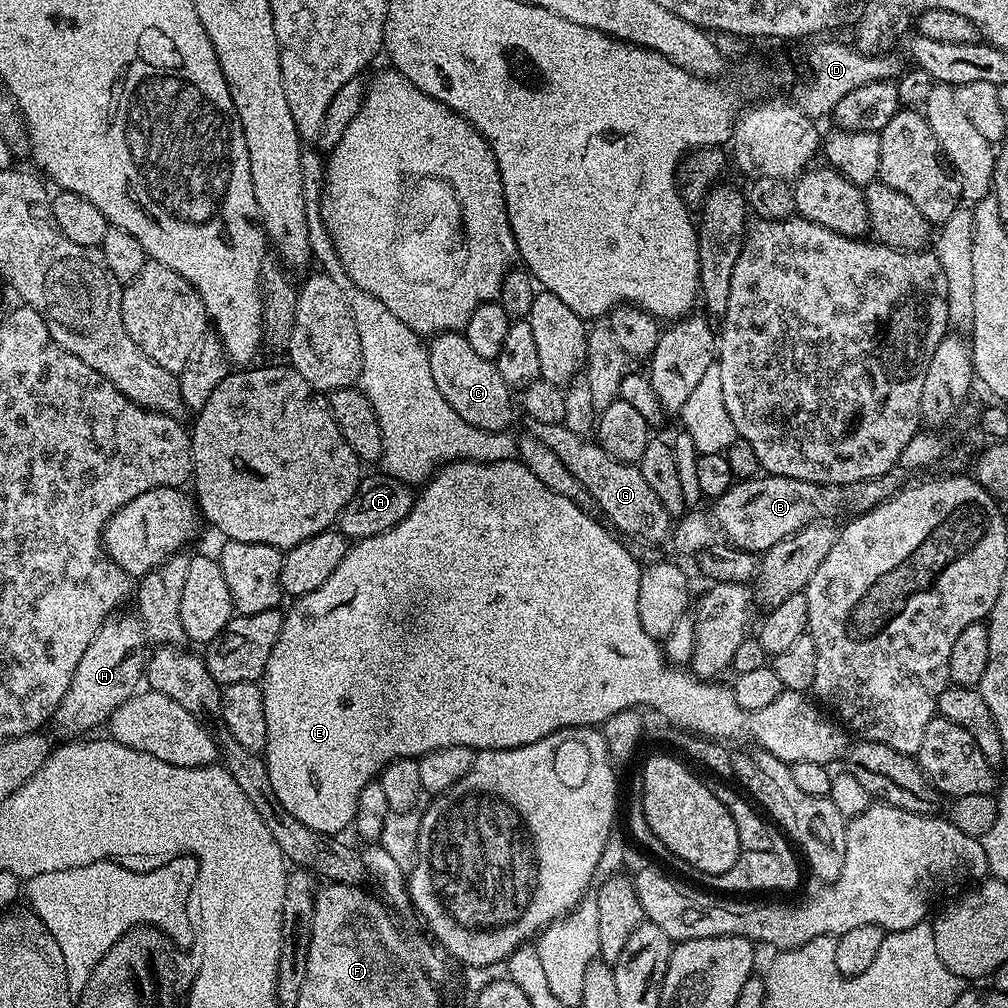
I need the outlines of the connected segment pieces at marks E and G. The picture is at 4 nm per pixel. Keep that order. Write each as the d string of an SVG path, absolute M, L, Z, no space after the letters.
M519 459L503 460L502 462L494 462L493 464L477 464L475 460L458 460L444 465L443 468L439 469L419 489L418 495L412 501L410 514L406 514L406 518L402 518L402 522L398 522L398 526L394 526L377 536L355 541L349 547L346 558L342 558L338 570L334 570L334 574L330 574L330 578L326 578L326 582L322 582L322 586L318 586L318 590L310 590L310 594L295 597L291 601L292 609L286 612L284 616L284 625L278 634L278 642L274 642L274 646L270 650L270 658L266 662L266 670L262 677L264 709L266 710L266 742L268 743L263 750L263 755L268 761L270 783L274 786L274 794L278 794L278 802L282 802L284 809L290 814L294 814L294 818L298 818L298 822L306 822L306 826L310 826L310 830L340 834L340 831L344 827L347 826L348 828L353 823L355 807L358 806L358 794L362 794L364 787L373 783L392 760L406 759L408 757L419 758L428 752L433 752L446 746L466 746L473 750L526 746L530 742L538 742L542 738L546 738L563 728L586 728L603 725L606 718L610 718L627 708L640 710L643 704L648 708L653 708L656 712L661 712L668 719L665 721L671 727L683 729L688 733L695 733L699 737L709 737L719 742L753 740L754 743L760 744L756 746L759 746L763 751L774 754L774 758L782 758L782 762L790 765L797 764L798 762L818 762L819 764L832 766L835 765L834 762L839 756L841 759L847 753L850 747L849 733L835 719L829 718L827 720L823 716L825 713L805 693L785 690L780 693L778 698L774 698L774 702L770 702L770 706L762 706L762 710L758 710L757 712L748 712L742 706L738 706L738 698L734 698L731 687L727 683L720 684L724 682L701 680L700 677L694 675L687 667L669 663L669 660L665 656L665 649L650 634L646 634L646 630L642 630L642 618L638 618L638 586L640 585L640 573L642 571L641 561L639 559L636 561L632 557L631 550L623 544L625 541L619 535L613 534L603 523L600 525L594 517L595 515L592 512L584 512L574 502L570 502L570 498L562 498L562 494L554 494L554 490L542 486L542 482L538 482L538 478L534 478L534 474L530 474L530 470L526 465L520 463Z
M528 420L526 426L531 436L538 438L538 442L545 443L550 450L554 450L554 454L562 458L562 466L566 466L566 470L570 470L570 474L574 474L574 478L578 478L582 486L586 486L586 490L592 495L593 505L608 515L607 523L617 533L625 537L637 536L638 539L645 540L643 543L648 546L660 546L663 540L665 543L669 539L674 527L673 517L669 516L666 506L658 502L654 490L650 490L646 478L642 478L636 464L627 464L606 454L604 447L595 439L579 436L563 423L547 424Z

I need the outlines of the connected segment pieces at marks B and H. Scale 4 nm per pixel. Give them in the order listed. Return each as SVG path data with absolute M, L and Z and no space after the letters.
M767 474L757 475L755 478L750 480L741 480L733 483L731 488L728 488L720 496L715 497L714 504L716 504L716 520L714 516L714 524L717 529L720 528L724 531L723 539L727 543L731 544L734 548L741 548L747 552L754 552L757 554L763 554L767 552L770 546L774 546L778 542L782 542L787 536L793 536L798 530L802 530L808 524L815 524L823 521L825 518L836 518L840 511L845 508L848 514L859 514L862 512L868 512L871 508L877 508L882 502L886 502L891 496L896 495L898 491L898 483L896 484L895 475L889 474L887 476L876 476L873 480L859 480L853 484L838 485L838 484L811 484L810 482L802 482L801 480L795 480L794 478L782 478L781 476L769 476Z
M124 614L109 616L98 634L94 634L90 646L86 646L86 654L78 662L78 670L74 670L74 678L70 678L70 686L66 686L66 694L62 694L62 702L52 715L51 723L56 724L64 738L80 738L99 724L107 725L110 714L141 687L146 665L144 627L135 615L120 615Z

